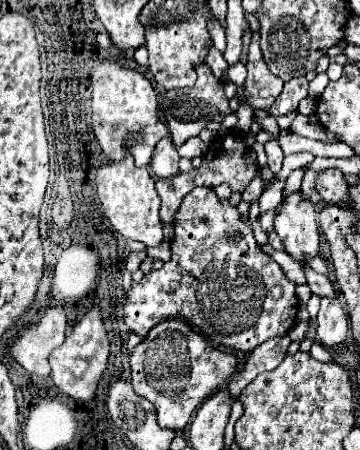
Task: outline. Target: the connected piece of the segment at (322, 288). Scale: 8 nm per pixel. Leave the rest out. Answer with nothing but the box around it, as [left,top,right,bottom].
[304,266,334,296]

